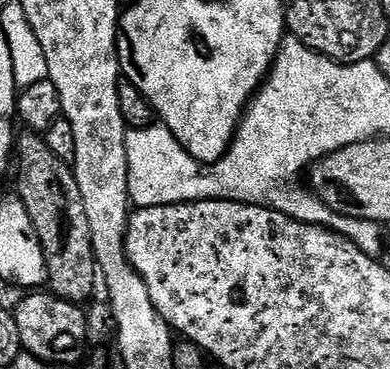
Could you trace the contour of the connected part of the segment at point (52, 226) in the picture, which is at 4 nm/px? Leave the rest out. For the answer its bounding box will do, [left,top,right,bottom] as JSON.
[17,132,101,304]

